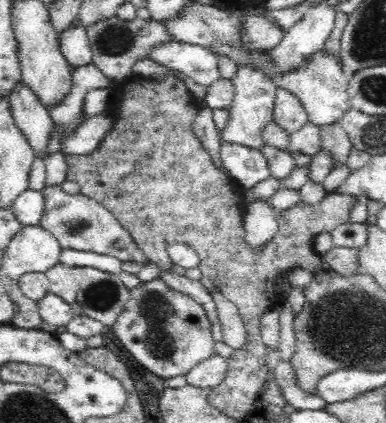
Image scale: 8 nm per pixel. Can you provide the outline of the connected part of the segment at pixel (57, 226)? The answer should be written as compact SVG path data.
M46 185L41 192L45 198L45 211L40 224L57 239L62 249L110 255L122 262L138 263L141 267L151 263L138 249L131 234L99 202L81 193L69 195L62 186Z

